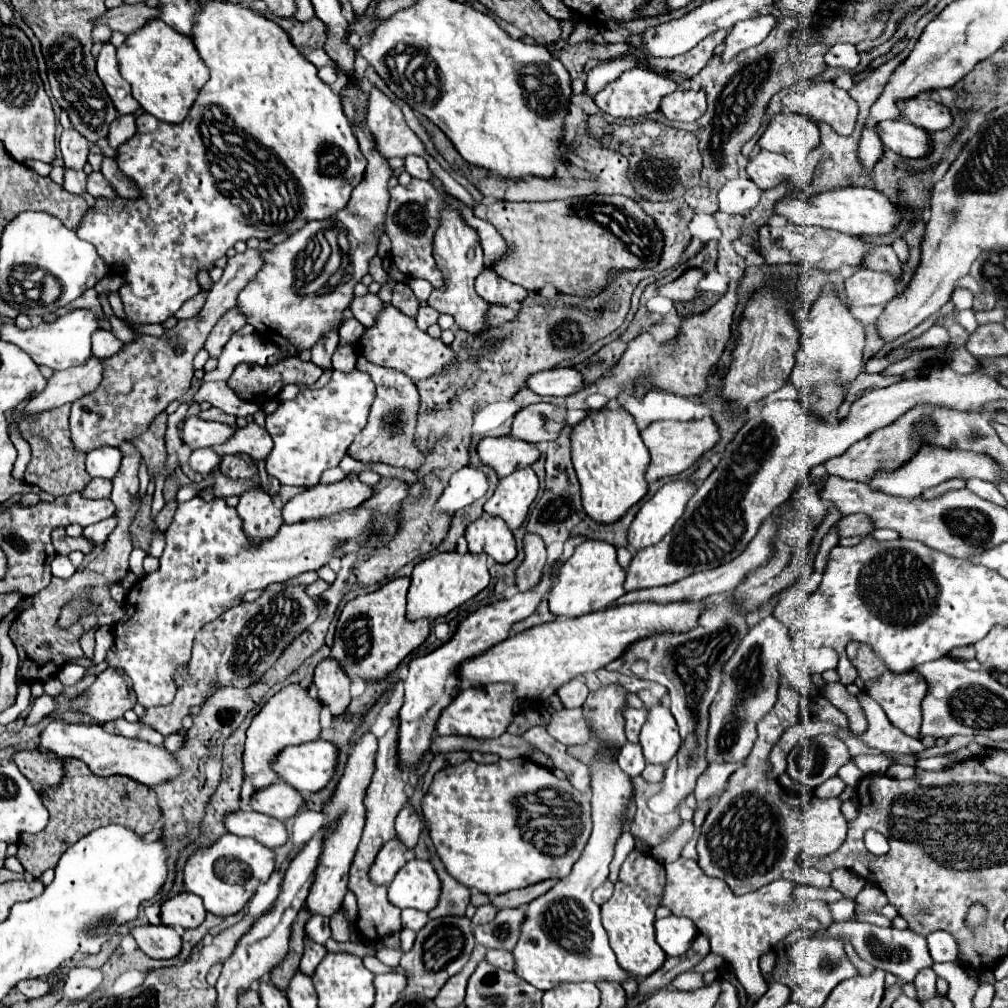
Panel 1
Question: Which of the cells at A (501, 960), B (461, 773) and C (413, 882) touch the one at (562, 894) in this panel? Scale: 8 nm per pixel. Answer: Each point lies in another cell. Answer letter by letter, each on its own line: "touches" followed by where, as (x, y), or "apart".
A: touches (513, 960)
B: touches (586, 842)
C: apart

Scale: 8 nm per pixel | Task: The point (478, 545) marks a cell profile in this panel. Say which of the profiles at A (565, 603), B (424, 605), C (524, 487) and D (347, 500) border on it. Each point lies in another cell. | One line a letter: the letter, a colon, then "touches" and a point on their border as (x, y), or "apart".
A: apart
B: touches (480, 552)
C: touches (501, 518)
D: apart

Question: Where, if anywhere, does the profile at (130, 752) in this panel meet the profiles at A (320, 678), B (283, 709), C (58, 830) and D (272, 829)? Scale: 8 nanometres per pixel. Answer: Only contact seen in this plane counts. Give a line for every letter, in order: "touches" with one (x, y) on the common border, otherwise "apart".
A: apart
B: apart
C: touches (107, 775)
D: apart

